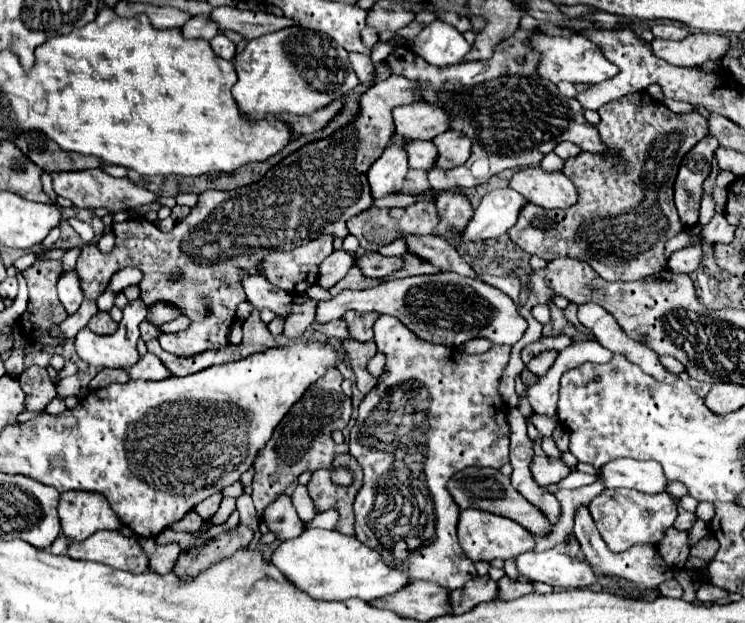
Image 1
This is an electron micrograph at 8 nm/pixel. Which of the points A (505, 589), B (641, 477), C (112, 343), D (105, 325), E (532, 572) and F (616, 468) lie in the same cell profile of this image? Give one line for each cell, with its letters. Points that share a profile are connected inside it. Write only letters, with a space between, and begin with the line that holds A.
A
B F
C
D
E

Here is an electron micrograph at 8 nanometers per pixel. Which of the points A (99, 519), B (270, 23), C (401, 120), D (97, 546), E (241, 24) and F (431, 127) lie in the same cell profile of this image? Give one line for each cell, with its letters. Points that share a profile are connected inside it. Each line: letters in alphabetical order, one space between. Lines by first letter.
A
B E
C F
D

